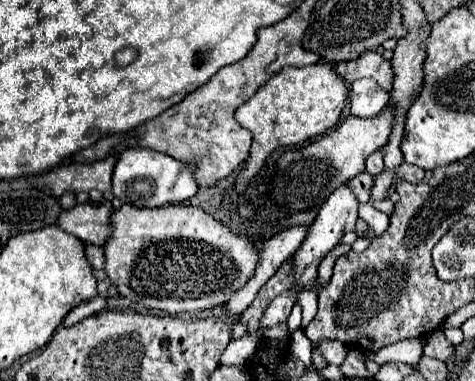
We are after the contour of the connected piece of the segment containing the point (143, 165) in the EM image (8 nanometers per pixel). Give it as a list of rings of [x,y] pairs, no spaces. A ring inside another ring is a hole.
[[[125,149],[113,169],[113,195],[135,207],[161,207],[183,203],[197,193],[197,183],[187,165],[153,149]]]

